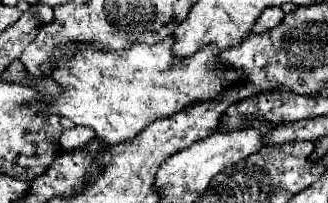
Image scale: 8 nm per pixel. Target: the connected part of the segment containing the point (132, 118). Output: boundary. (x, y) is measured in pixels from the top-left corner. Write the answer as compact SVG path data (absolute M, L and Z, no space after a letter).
M173 37L163 39L159 45L133 43L129 49L121 49L121 51L95 49L93 43L67 43L65 53L57 57L57 65L51 71L51 79L61 87L61 91L57 97L51 97L51 101L47 101L47 109L53 115L71 119L75 125L91 127L95 135L101 137L103 145L117 145L127 139L133 139L153 119L173 115L191 103L213 99L227 85L241 79L239 73L235 73L233 69L221 67L221 63L217 61L219 55L217 49L203 49L201 53L189 59L177 61L171 53L171 45L173 45Z

